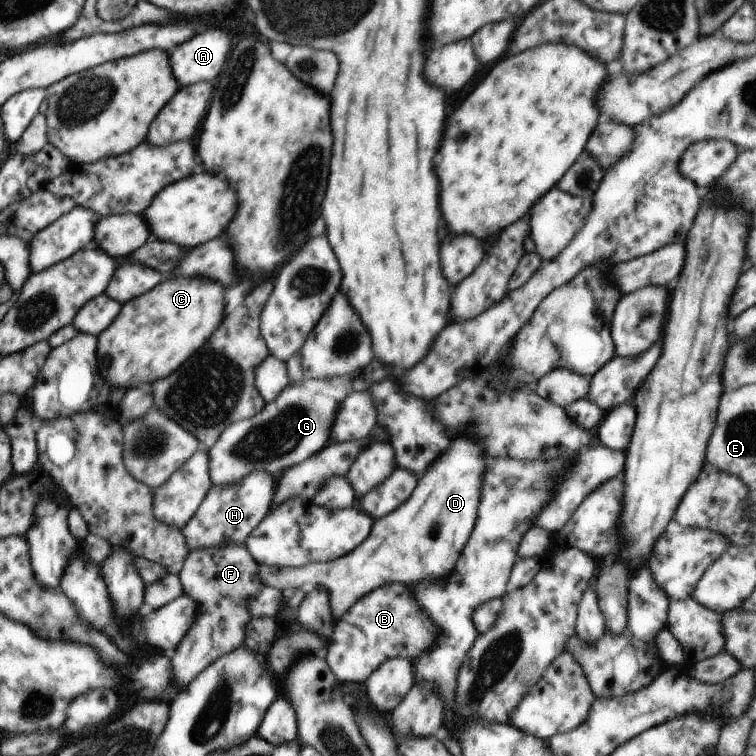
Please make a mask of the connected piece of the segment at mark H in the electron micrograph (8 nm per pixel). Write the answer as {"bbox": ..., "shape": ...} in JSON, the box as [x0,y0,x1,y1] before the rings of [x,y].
{"bbox":[182,471,277,550],"shape":[[[254,471],[230,486],[212,486],[194,516],[183,526],[182,532],[189,550],[226,546],[232,541],[244,543],[250,533],[269,513],[277,480],[270,473]]]}

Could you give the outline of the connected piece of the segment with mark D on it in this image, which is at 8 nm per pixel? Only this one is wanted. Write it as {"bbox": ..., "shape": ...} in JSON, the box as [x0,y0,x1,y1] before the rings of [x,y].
{"bbox":[258,440,484,620],"shape":[[[454,440],[454,442],[450,444],[450,454],[448,454],[448,450],[446,450],[446,454],[442,454],[442,456],[440,456],[440,458],[438,458],[430,468],[428,468],[428,472],[426,472],[426,474],[422,474],[422,476],[418,478],[418,486],[416,486],[416,490],[412,492],[412,498],[408,498],[408,502],[406,502],[406,504],[402,504],[396,512],[392,512],[392,514],[388,514],[388,516],[384,516],[384,518],[380,518],[380,520],[376,520],[376,522],[374,522],[374,526],[372,526],[370,536],[368,536],[368,538],[366,538],[366,540],[364,540],[356,550],[352,550],[350,554],[346,554],[346,556],[342,556],[342,558],[338,558],[338,560],[334,560],[334,562],[308,564],[308,566],[302,566],[302,568],[278,568],[278,566],[274,565],[259,564],[258,574],[260,574],[263,584],[265,586],[278,588],[278,590],[288,590],[286,594],[289,594],[290,590],[308,590],[308,588],[312,588],[312,586],[316,586],[316,584],[322,584],[322,586],[326,586],[326,588],[328,588],[328,592],[330,592],[332,618],[334,618],[334,620],[340,620],[340,618],[350,610],[350,606],[352,606],[352,604],[356,604],[362,596],[366,596],[368,592],[372,592],[372,590],[374,590],[374,588],[378,588],[378,586],[392,584],[392,582],[400,582],[400,584],[408,584],[408,586],[410,586],[410,584],[420,584],[420,582],[441,582],[444,578],[448,578],[448,576],[452,574],[454,564],[456,564],[456,560],[460,558],[460,554],[462,554],[462,550],[464,550],[464,546],[466,546],[468,538],[470,538],[472,528],[474,528],[476,510],[478,510],[478,504],[480,504],[480,484],[482,484],[482,474],[484,474],[484,460],[482,460],[482,458],[484,458],[484,456],[482,456],[482,448],[480,448],[480,446],[476,446],[472,440]]]}

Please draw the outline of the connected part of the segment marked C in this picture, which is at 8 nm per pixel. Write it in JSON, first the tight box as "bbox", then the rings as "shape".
{"bbox":[97,278,224,389],"shape":[[[165,278],[150,292],[122,305],[120,314],[97,336],[97,372],[112,389],[156,382],[188,360],[222,322],[224,288],[204,278]]]}

